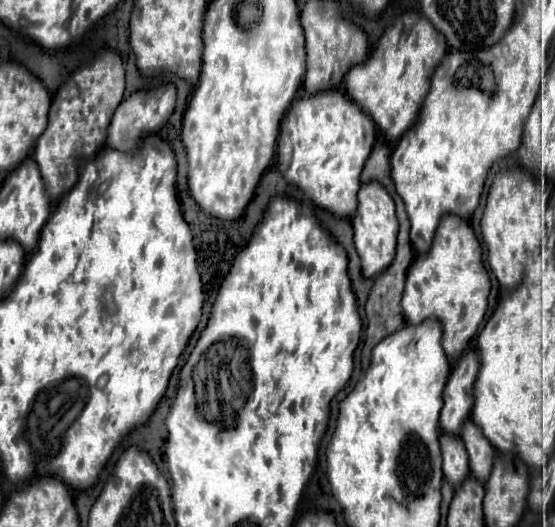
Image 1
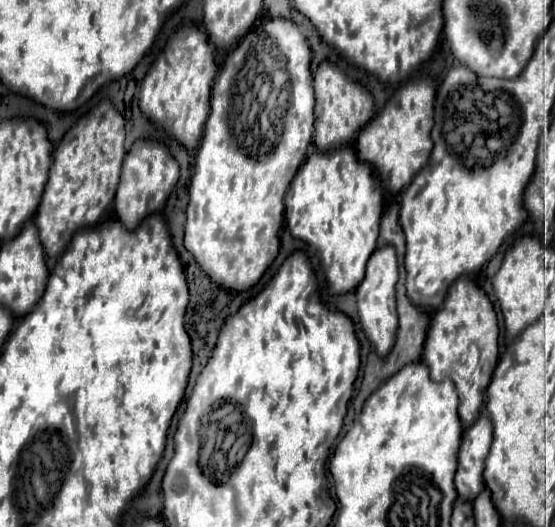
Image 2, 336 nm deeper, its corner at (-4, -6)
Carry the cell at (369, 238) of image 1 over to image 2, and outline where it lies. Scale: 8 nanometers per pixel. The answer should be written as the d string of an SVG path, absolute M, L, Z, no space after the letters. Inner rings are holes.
M387 244L383 248L377 248L373 252L373 256L367 262L367 270L365 270L365 278L363 282L357 286L357 308L359 308L359 316L361 316L361 324L363 330L367 334L367 338L371 340L371 344L375 346L377 354L385 356L393 344L395 344L395 334L397 334L397 310L395 310L395 284L399 280L399 272L397 272L397 252L395 246Z

